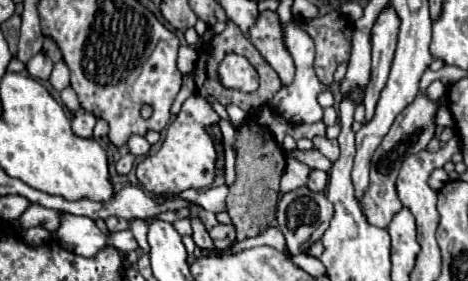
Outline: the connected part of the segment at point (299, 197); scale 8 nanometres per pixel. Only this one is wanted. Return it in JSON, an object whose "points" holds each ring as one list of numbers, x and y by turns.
{"points":[[299,188,283,194,277,204,277,222,285,236,287,256,307,250,313,232,331,220,333,206,321,192,311,192,309,188]]}

